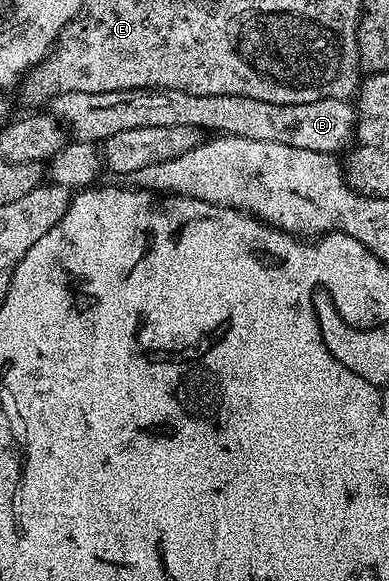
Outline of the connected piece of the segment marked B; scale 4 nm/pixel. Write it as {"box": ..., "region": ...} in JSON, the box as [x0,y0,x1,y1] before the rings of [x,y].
{"box":[50,89,356,155],"region":[[[127,89],[126,91],[102,91],[101,93],[74,91],[73,93],[63,93],[57,97],[53,97],[50,102],[50,112],[75,140],[90,141],[93,143],[102,143],[110,135],[115,135],[117,131],[130,131],[130,127],[178,127],[179,125],[185,125],[186,127],[194,127],[201,131],[213,129],[211,132],[216,135],[245,137],[246,139],[265,141],[266,143],[286,143],[286,147],[302,147],[302,151],[318,151],[319,153],[336,155],[339,154],[339,149],[345,148],[344,150],[347,150],[353,144],[356,132],[356,113],[353,102],[348,99],[334,99],[333,97],[318,99],[310,103],[286,103],[283,105],[282,103],[266,103],[262,99],[250,99],[242,95],[190,95],[186,91],[178,91],[177,89]]]}

